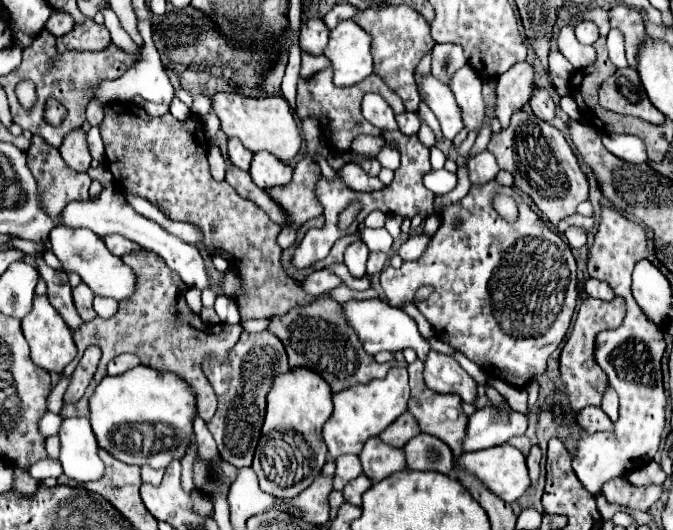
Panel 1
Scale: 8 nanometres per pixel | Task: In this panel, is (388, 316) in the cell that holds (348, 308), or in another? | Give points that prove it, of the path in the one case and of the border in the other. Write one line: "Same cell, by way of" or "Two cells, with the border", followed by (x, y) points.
Same cell, by way of (368, 315)

